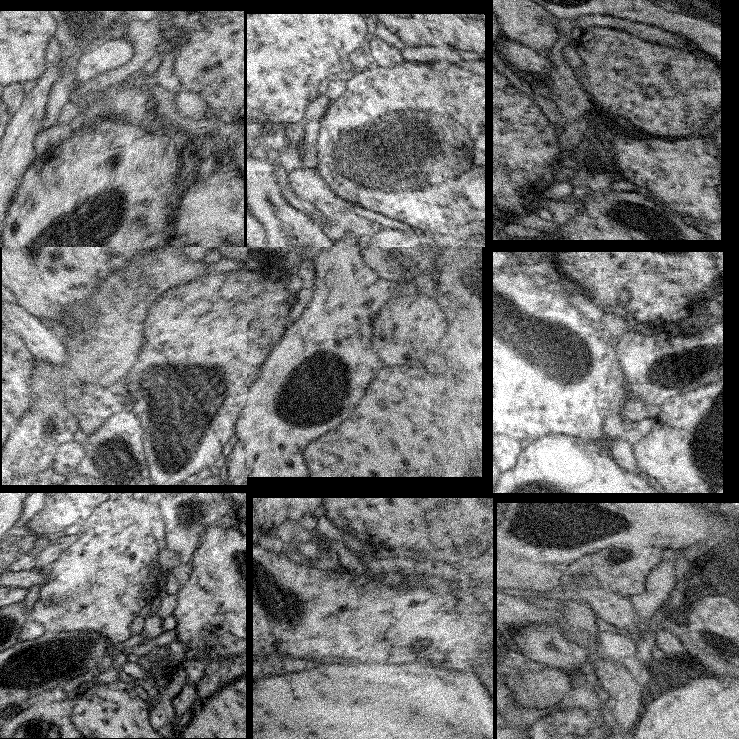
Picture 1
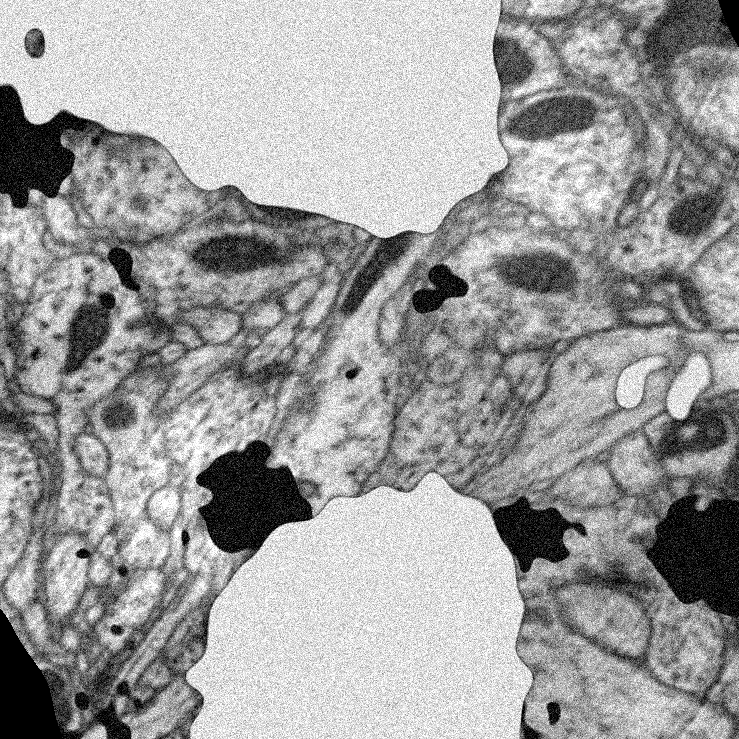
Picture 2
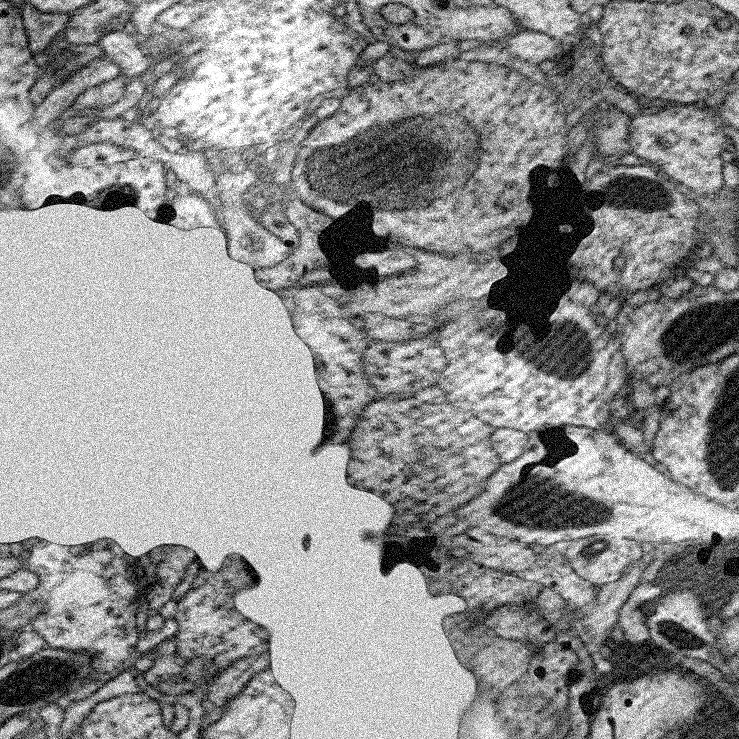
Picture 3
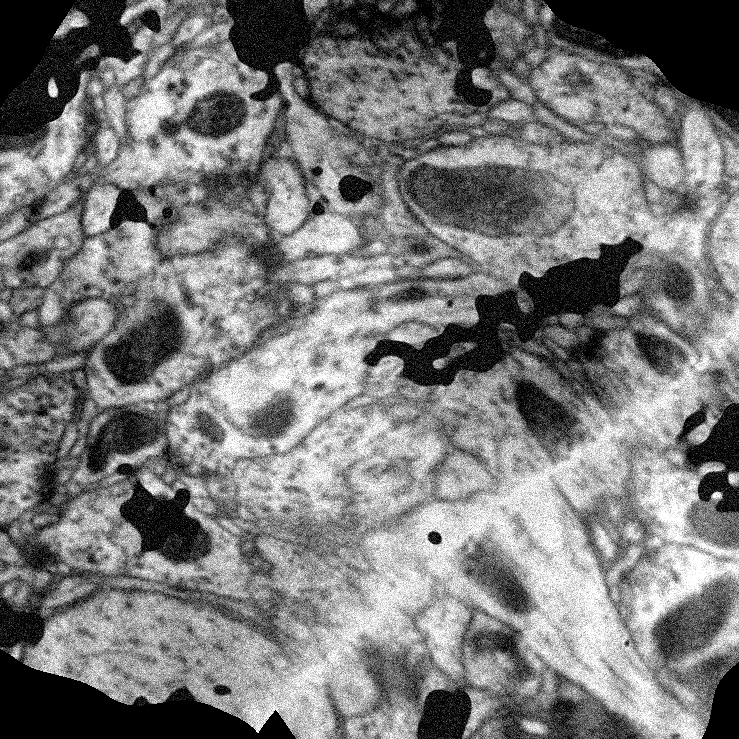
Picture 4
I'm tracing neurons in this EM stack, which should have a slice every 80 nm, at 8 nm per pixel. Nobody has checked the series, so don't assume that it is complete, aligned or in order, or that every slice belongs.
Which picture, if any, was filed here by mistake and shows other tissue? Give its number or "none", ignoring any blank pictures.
none

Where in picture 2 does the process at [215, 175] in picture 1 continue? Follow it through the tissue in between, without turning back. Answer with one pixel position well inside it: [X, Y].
[217, 327]

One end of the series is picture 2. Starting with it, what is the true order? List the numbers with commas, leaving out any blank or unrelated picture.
2, 4, 3, 1

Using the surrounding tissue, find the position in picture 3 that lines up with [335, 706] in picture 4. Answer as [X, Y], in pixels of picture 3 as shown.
[485, 687]

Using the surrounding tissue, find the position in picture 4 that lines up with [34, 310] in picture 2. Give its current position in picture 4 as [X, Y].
[205, 59]

